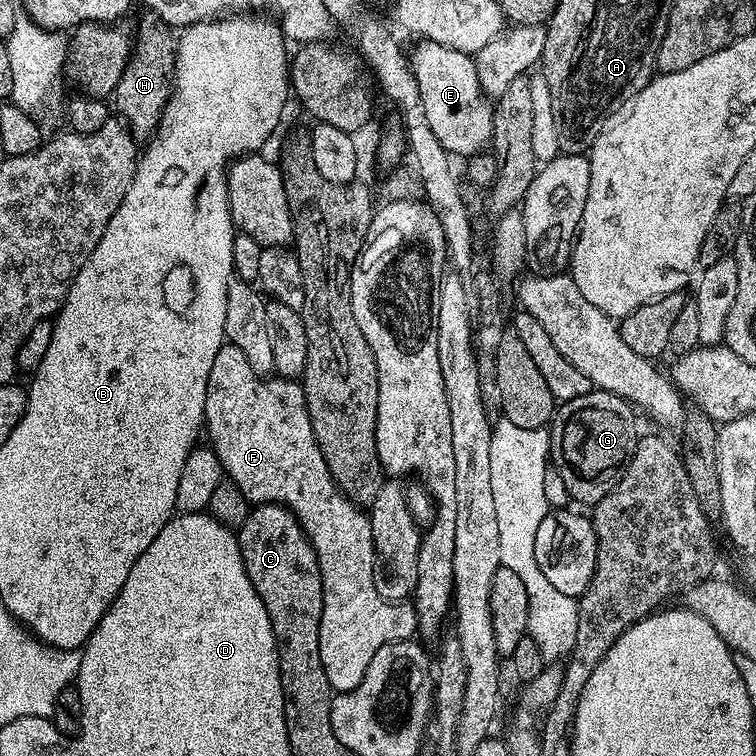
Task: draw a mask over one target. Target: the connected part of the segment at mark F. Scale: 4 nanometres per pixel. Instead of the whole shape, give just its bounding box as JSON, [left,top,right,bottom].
[204,342,417,693]

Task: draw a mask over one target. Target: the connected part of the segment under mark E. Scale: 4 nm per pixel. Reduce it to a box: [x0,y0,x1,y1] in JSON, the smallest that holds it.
[410,39,493,158]

